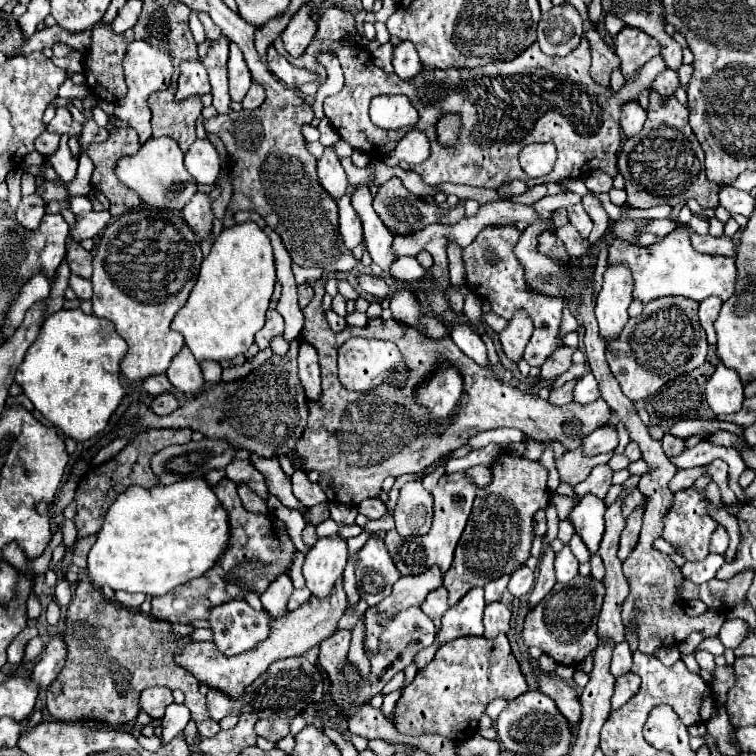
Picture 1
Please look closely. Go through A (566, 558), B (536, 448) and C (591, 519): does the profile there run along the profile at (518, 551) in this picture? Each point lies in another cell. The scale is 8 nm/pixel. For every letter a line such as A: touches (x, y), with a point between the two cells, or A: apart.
A: apart
B: touches (529, 459)
C: apart

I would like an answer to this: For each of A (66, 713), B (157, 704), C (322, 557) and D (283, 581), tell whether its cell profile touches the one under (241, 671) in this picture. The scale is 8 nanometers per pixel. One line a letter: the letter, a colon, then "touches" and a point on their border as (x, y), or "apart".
A: touches (184, 667)
B: apart
C: touches (328, 594)
D: touches (280, 616)

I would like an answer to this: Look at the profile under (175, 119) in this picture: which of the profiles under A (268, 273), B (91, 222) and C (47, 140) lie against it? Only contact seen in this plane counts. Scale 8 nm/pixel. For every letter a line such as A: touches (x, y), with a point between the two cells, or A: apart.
A: apart
B: apart
C: apart

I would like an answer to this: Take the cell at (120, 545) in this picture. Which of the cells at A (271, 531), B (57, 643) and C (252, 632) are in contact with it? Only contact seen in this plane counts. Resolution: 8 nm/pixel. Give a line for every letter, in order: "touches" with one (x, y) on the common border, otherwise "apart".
A: touches (220, 554)
B: apart
C: apart

